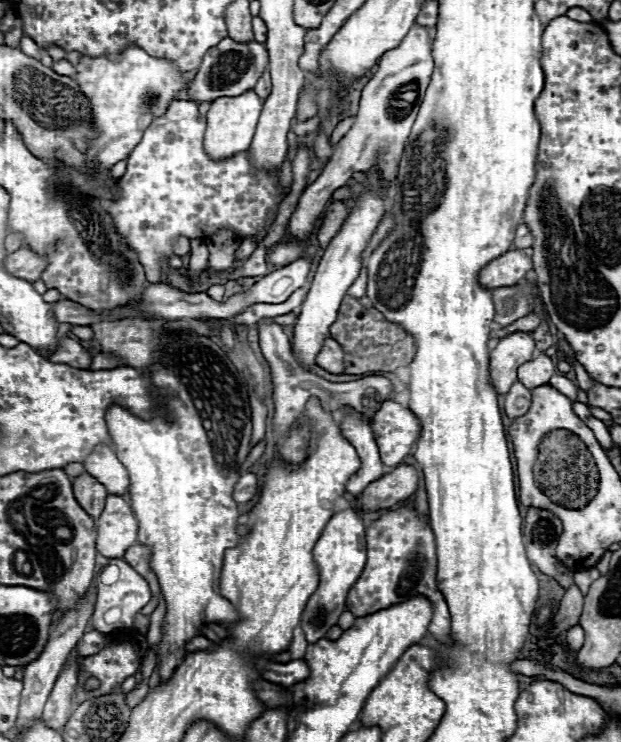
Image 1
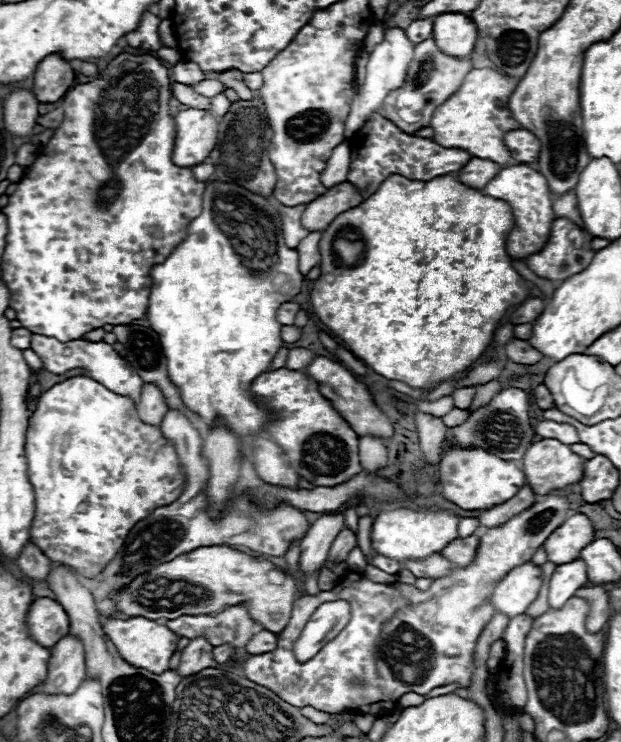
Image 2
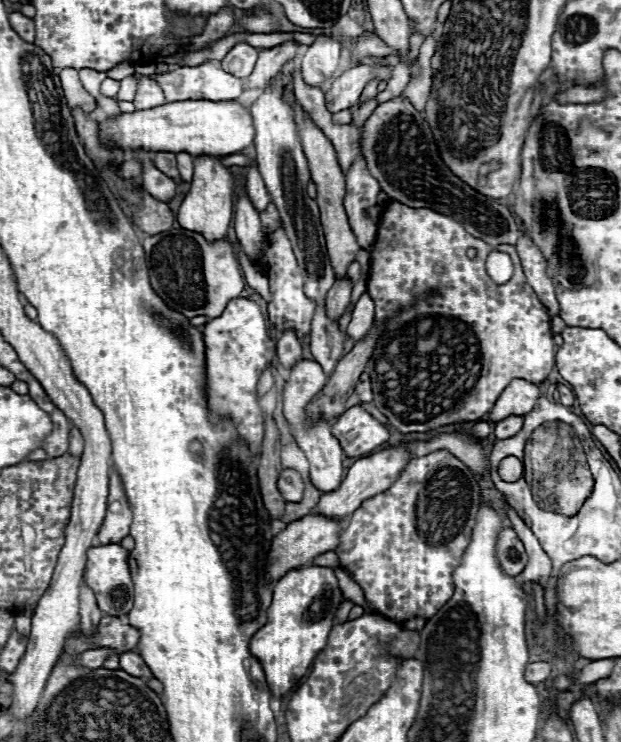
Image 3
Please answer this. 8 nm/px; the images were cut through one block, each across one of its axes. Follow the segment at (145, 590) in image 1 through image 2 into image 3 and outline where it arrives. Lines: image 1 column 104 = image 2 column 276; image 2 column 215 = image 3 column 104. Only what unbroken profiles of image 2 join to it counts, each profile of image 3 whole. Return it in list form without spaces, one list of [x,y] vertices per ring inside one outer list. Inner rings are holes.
[[[106,544],[106,546],[92,546],[88,550],[88,562],[84,570],[84,580],[92,588],[98,608],[108,616],[122,616],[128,614],[134,604],[134,590],[128,570],[128,550],[124,550],[118,544]]]

